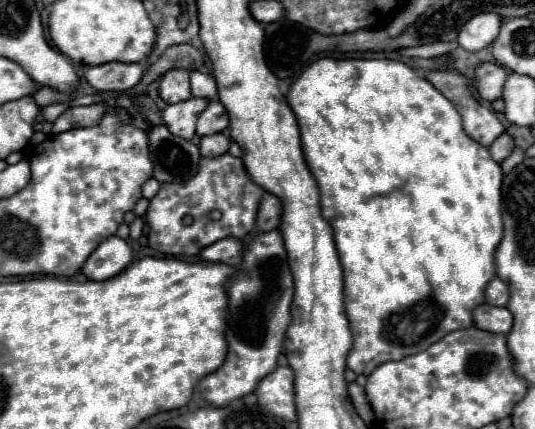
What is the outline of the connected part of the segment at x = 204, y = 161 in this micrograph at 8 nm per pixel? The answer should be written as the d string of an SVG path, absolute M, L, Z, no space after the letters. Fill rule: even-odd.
M223 153L221 157L201 157L199 161L199 169L197 169L197 177L191 177L185 185L177 185L177 183L165 183L161 185L159 193L155 195L155 199L151 199L149 209L145 213L145 219L149 223L149 247L153 247L157 253L163 255L183 255L183 257L191 257L197 255L201 249L205 249L207 245L213 245L219 239L225 239L233 233L233 237L245 237L247 233L251 233L251 219L255 223L255 215L257 215L257 207L259 207L259 199L263 195L263 189L251 181L249 173L243 167L243 161L239 157L233 157L229 153ZM213 209L221 211L221 219L213 221L209 217L209 213Z

